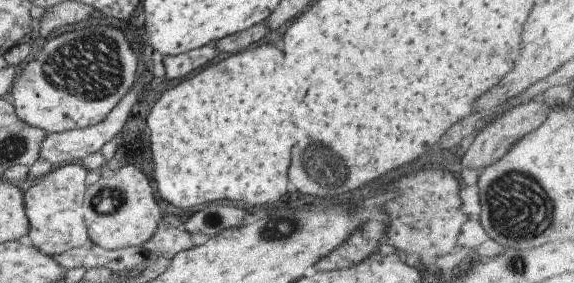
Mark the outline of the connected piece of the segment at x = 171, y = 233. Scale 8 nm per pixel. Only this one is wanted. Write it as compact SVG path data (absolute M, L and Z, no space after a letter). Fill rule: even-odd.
M159 225L154 235L140 247L144 252L154 256L172 259L179 251L192 248L192 239L190 234L181 227Z

